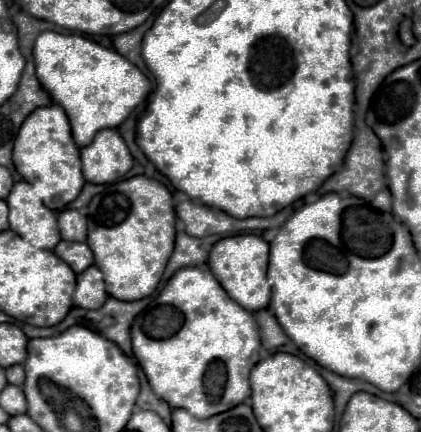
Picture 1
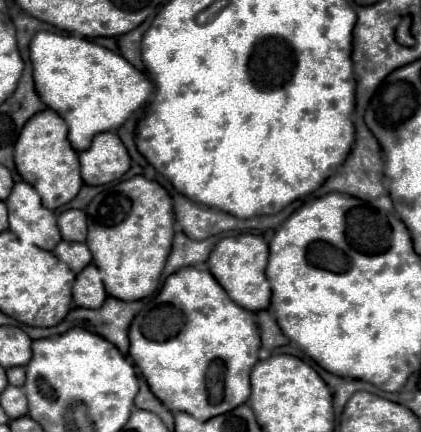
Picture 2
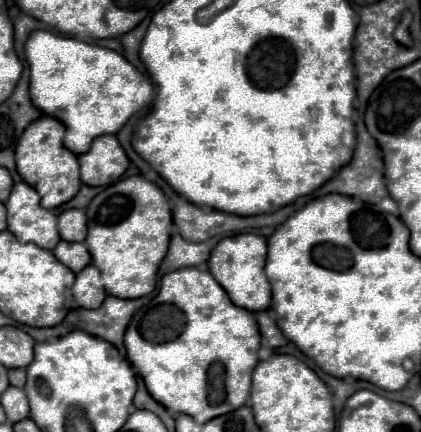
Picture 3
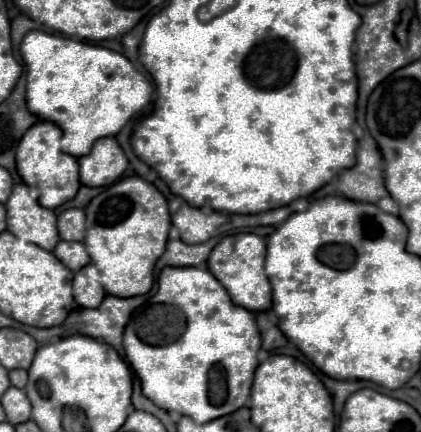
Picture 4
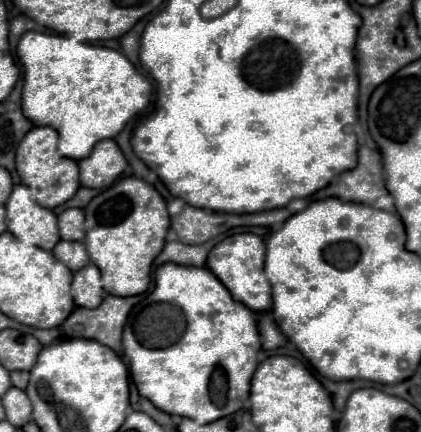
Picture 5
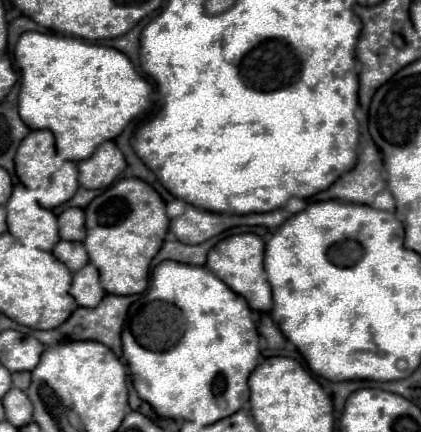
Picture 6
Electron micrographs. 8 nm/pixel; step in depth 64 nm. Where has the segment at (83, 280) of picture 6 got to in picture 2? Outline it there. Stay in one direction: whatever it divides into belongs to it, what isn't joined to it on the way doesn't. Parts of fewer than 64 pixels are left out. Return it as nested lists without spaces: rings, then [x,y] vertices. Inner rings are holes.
[[[94,264],[84,268],[76,276],[72,296],[74,296],[76,306],[80,308],[100,308],[102,306],[102,302],[106,300],[106,290],[102,284],[100,270]]]

